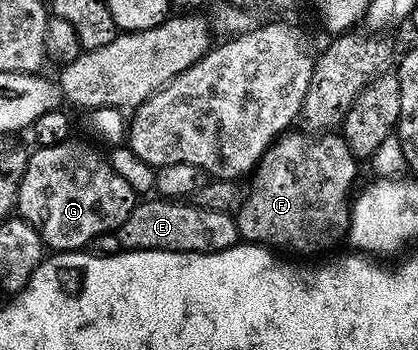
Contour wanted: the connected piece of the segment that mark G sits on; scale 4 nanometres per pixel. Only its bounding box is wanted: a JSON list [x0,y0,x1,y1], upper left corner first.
[17,138,137,252]

